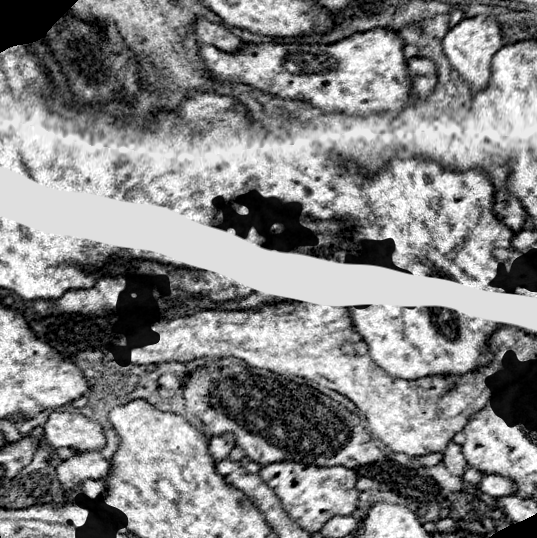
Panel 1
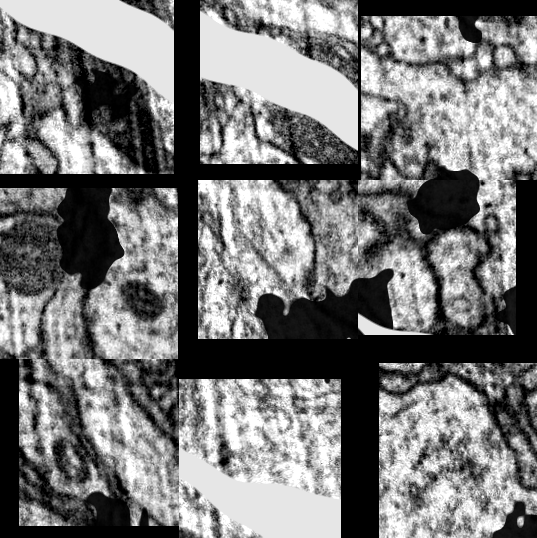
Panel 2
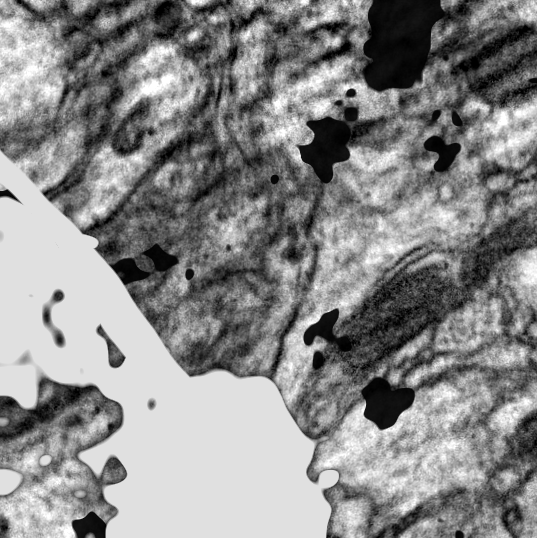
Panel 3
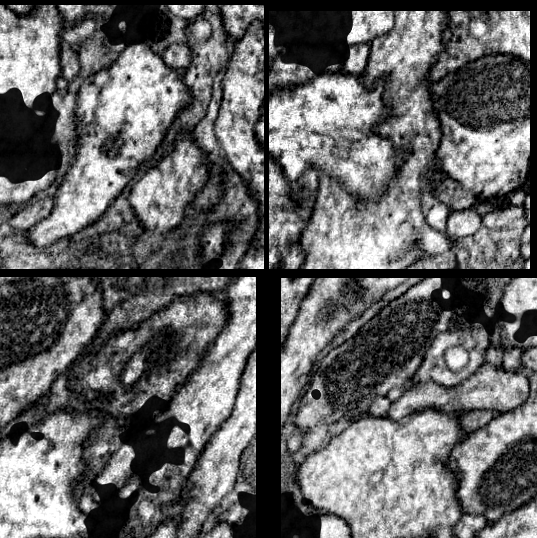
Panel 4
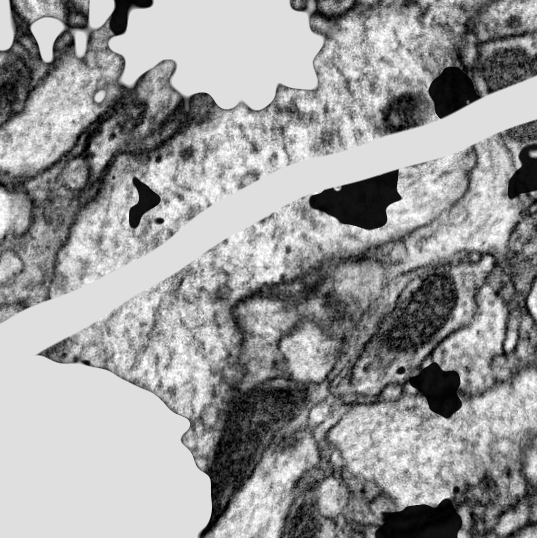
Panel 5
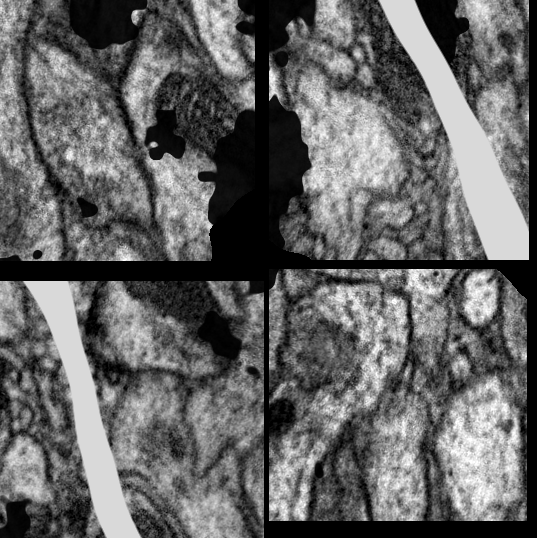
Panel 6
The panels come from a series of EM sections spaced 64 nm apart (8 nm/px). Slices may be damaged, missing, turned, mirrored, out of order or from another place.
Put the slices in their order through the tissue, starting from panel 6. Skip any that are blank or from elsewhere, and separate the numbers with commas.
6, 4, 3, 1, 2, 5

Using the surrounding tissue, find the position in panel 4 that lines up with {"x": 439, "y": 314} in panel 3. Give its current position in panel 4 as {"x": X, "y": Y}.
{"x": 435, "y": 339}

